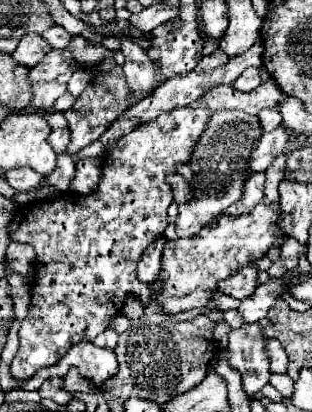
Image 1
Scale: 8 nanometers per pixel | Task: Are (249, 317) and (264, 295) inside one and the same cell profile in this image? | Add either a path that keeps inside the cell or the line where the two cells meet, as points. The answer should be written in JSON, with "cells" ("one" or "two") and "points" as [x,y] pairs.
{"cells":"one","points":[[255,306]]}

